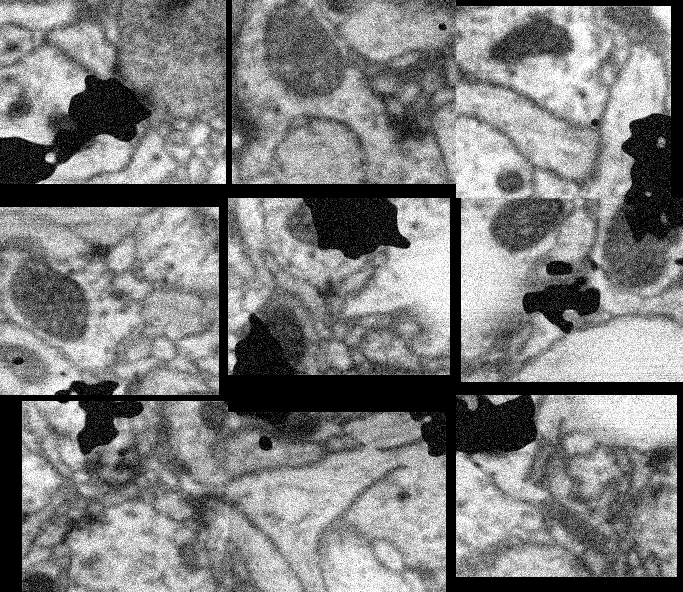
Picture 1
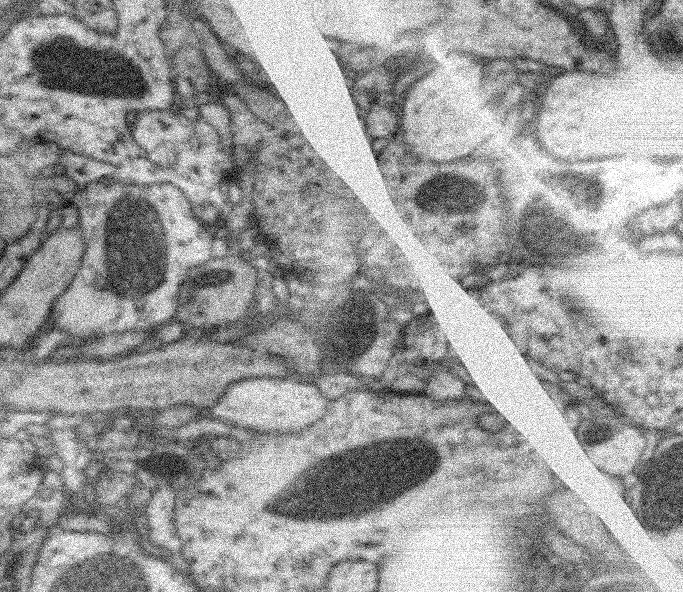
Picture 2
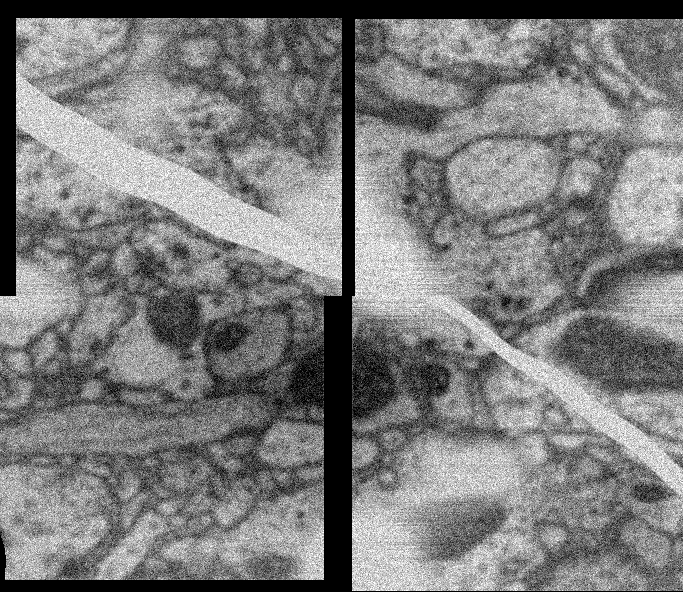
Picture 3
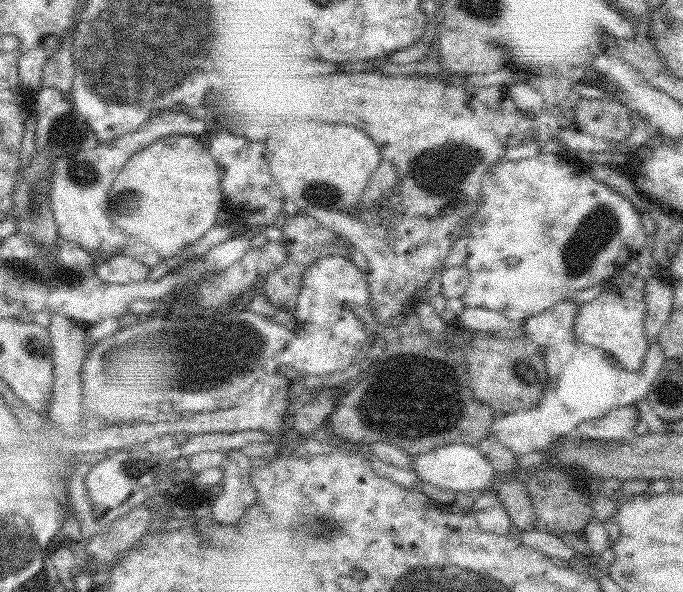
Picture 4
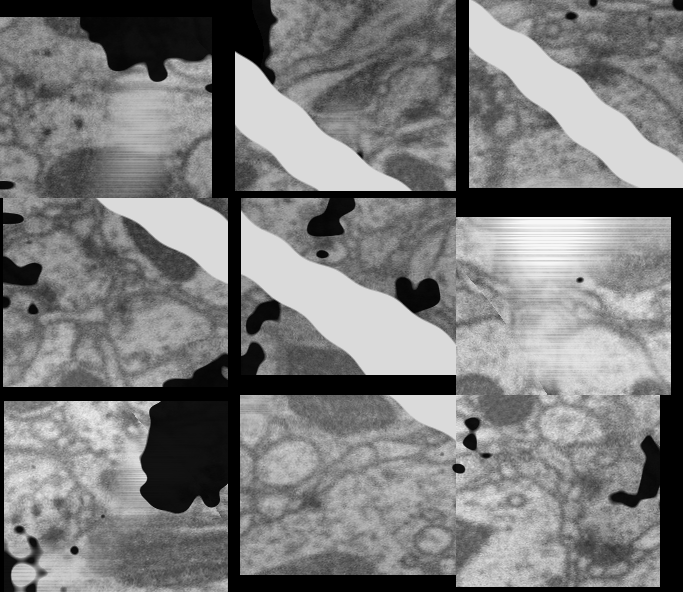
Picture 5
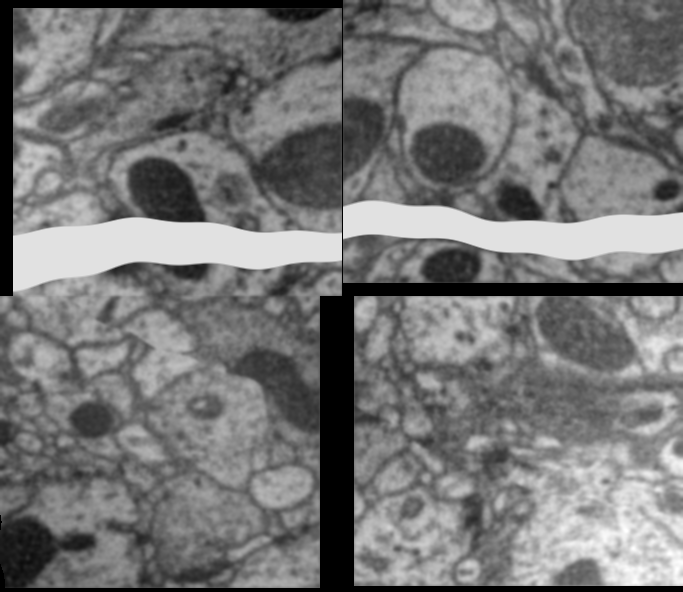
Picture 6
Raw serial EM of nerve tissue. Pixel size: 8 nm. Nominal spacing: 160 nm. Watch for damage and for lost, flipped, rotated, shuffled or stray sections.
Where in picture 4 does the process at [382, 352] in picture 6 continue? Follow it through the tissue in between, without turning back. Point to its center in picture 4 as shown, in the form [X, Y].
[370, 241]

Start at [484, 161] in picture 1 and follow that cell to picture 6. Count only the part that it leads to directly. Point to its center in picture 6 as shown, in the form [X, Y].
[615, 189]

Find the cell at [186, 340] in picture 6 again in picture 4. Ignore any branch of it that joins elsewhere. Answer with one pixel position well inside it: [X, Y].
[613, 323]

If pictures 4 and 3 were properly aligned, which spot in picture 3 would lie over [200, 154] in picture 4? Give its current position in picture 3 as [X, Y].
[629, 165]

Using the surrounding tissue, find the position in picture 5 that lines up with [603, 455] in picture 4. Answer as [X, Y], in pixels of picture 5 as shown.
[579, 458]

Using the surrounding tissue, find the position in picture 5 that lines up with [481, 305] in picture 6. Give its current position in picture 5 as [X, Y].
[41, 496]

